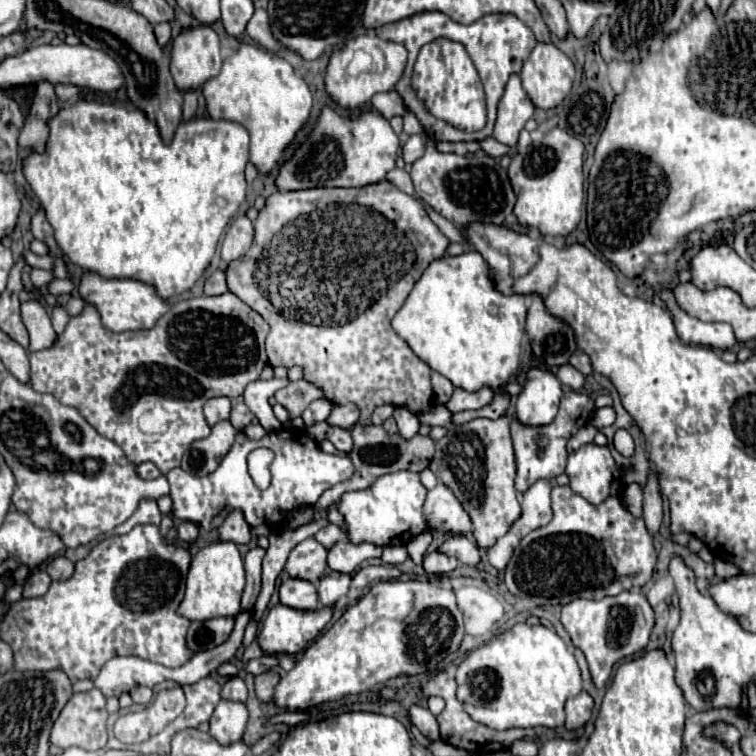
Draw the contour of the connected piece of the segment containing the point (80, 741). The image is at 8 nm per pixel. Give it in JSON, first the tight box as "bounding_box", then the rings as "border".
{"bounding_box":[51,689,107,751],"border":[[[91,689],[85,693],[75,693],[69,703],[63,707],[61,715],[53,723],[51,729],[51,745],[67,749],[67,747],[81,747],[85,751],[99,751],[107,743],[107,709],[105,709],[105,695],[99,689]]]}

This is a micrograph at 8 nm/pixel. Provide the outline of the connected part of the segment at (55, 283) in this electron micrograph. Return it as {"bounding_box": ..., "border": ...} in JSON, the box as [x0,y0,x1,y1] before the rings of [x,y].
{"bounding_box":[47,278,70,296],"border":[[[54,278],[47,285],[48,292],[54,296],[58,296],[65,293],[70,293],[70,280],[69,279],[57,279]]]}

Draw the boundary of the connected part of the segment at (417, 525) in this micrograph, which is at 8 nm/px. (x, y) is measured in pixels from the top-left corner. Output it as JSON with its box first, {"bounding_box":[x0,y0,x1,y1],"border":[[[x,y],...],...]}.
{"bounding_box":[337,471,427,547],"border":[[[399,471],[379,477],[371,487],[363,491],[347,491],[337,503],[343,515],[343,533],[349,543],[373,543],[379,547],[387,545],[407,545],[413,537],[427,531],[427,521],[423,517],[423,501],[427,489],[423,487],[419,473]]]}

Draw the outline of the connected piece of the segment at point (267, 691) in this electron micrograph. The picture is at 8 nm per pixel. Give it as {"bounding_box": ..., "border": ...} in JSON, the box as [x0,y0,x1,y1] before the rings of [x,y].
{"bounding_box":[255,671,279,701],"border":[[[265,671],[255,677],[255,693],[259,701],[273,701],[273,689],[279,683],[279,675],[275,671]]]}

